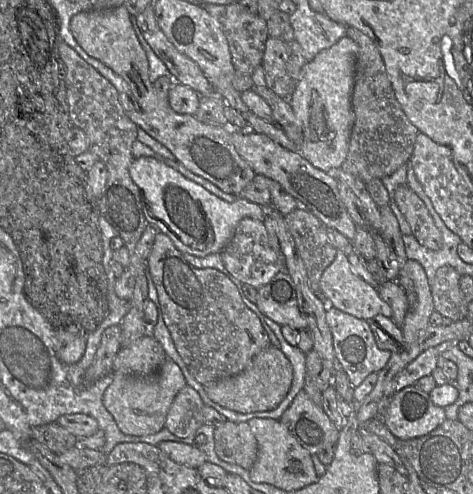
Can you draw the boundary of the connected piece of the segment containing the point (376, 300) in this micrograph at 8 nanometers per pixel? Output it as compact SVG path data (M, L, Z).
M339 249L334 261L322 273L319 287L326 300L330 300L335 308L356 318L370 320L377 315L392 317L391 307L380 297L377 287L354 273L346 254Z

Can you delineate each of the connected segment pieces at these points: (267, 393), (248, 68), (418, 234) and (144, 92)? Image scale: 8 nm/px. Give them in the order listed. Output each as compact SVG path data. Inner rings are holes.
M269 345L251 360L239 374L202 385L209 399L218 405L239 413L275 409L287 396L293 381L293 367L285 354Z
M239 3L198 6L219 22L227 39L235 70L252 75L255 68L262 65L269 38L266 20L245 11Z
M404 184L397 187L395 201L417 241L430 250L439 250L442 247L441 232L419 196Z
M121 5L105 10L81 11L72 17L70 29L88 55L109 67L129 84L141 111L149 112L157 107L157 96L149 79L148 58L135 33L127 8Z

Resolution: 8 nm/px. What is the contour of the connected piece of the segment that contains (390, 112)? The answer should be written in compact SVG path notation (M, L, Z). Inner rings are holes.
M347 26L346 36L352 39L358 46L355 66L355 80L352 93L352 109L354 113L354 124L350 134L349 148L341 169L362 182L367 183L371 179L382 179L396 172L401 166L407 164L419 130L408 120L400 103L395 97L391 81L386 72L382 56L373 41L357 28Z

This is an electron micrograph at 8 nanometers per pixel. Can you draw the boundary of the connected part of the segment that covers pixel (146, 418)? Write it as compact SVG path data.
M168 357L157 373L152 376L138 376L122 372L113 372L113 375L113 382L103 394L103 405L113 416L121 432L131 436L148 436L163 429L175 396L186 386L181 369Z

